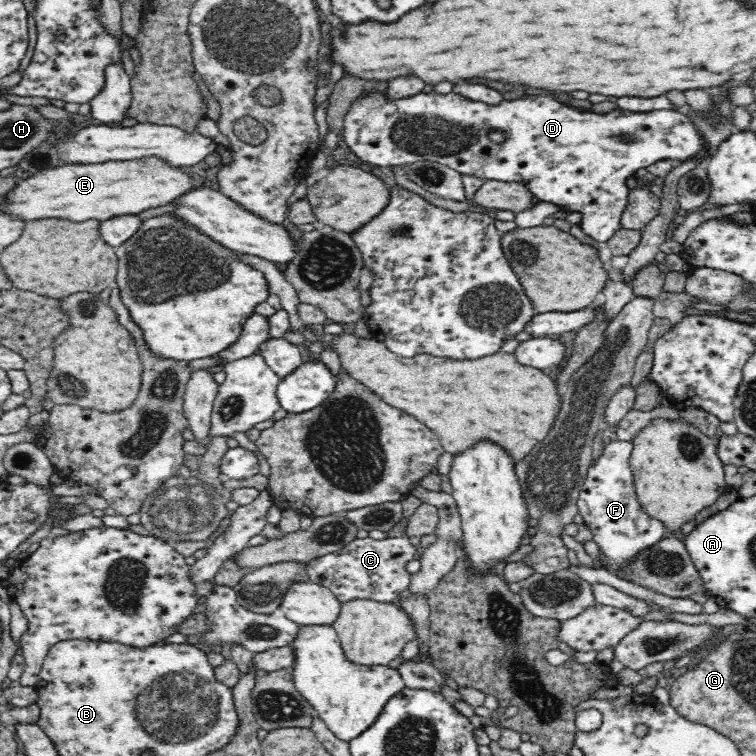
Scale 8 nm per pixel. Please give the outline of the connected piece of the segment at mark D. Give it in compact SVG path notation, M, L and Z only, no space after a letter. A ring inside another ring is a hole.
M374 94L364 100L356 100L350 106L344 122L343 138L349 150L367 164L393 167L432 160L453 168L461 175L472 174L485 181L523 182L540 201L555 204L563 210L580 212L580 228L596 242L606 242L622 228L620 219L629 193L624 183L626 178L639 168L646 168L662 159L677 162L686 160L703 147L692 120L677 110L632 112L617 108L609 114L600 115L566 107L548 96L530 96L511 101L504 99L498 106L488 106L482 102L464 100L456 94L418 94L397 100ZM492 130L504 131L508 139L501 145L490 143L486 134Z

